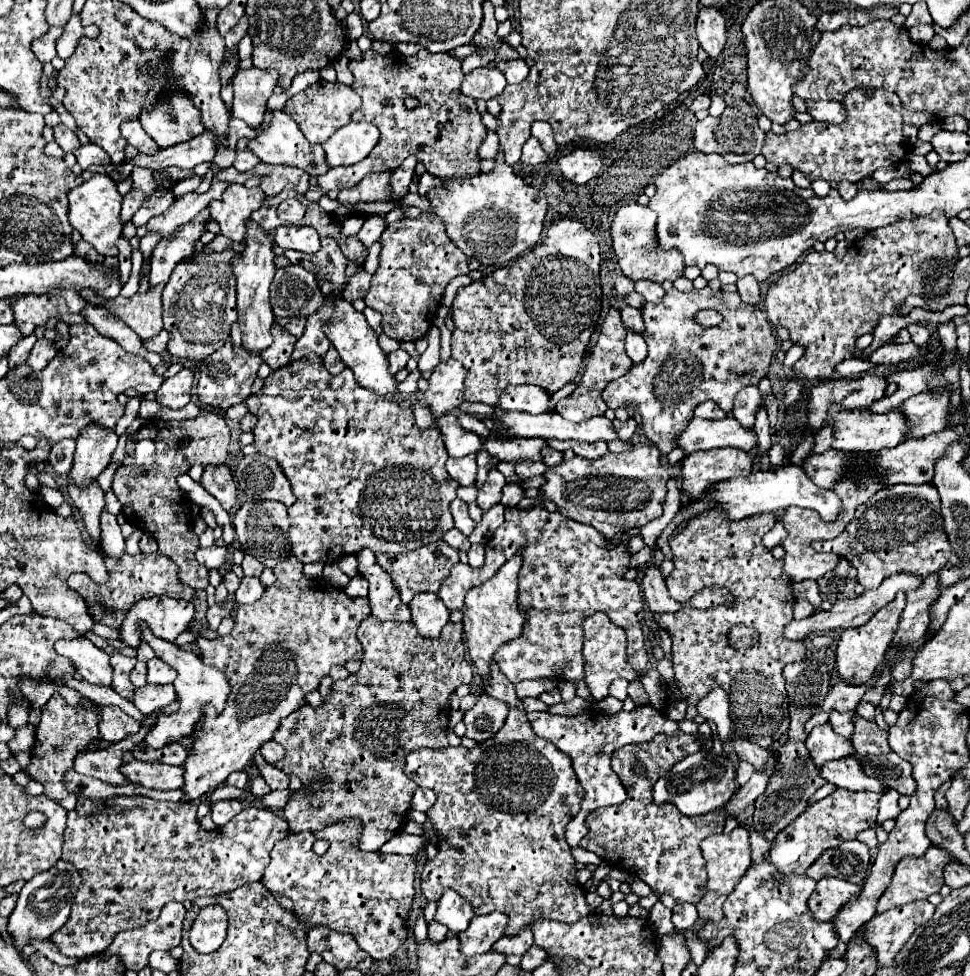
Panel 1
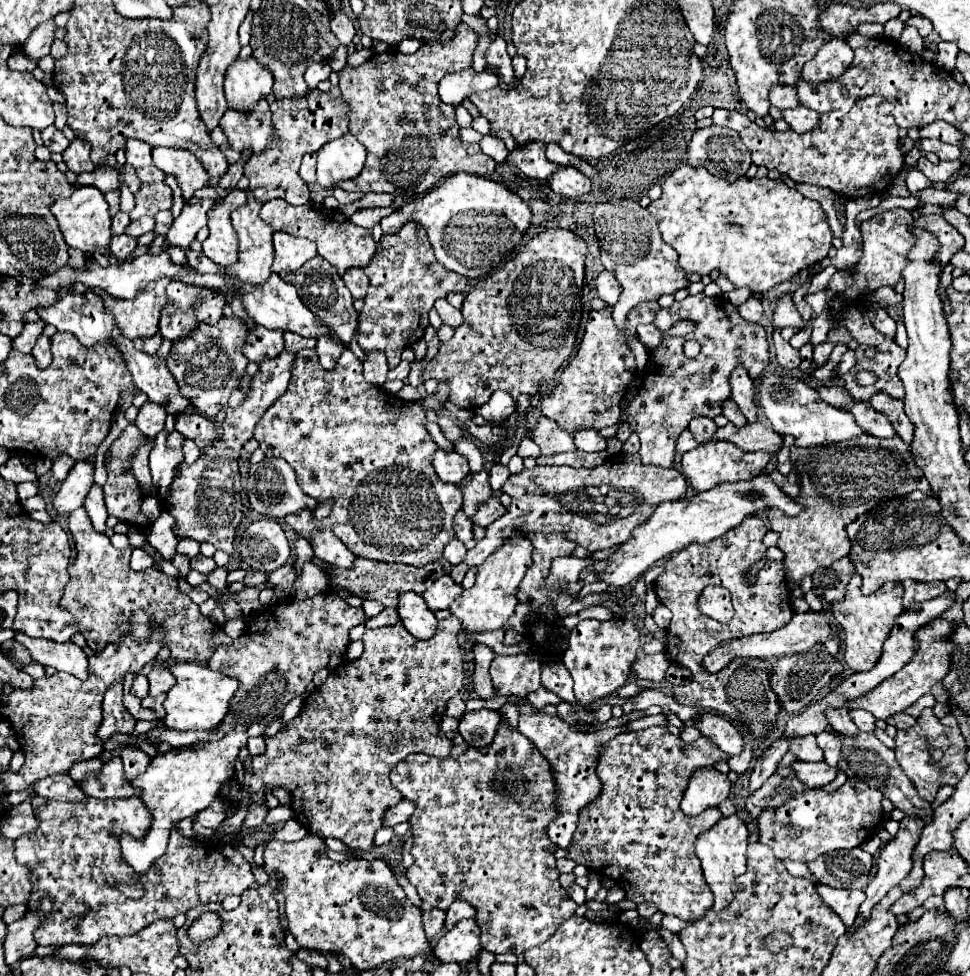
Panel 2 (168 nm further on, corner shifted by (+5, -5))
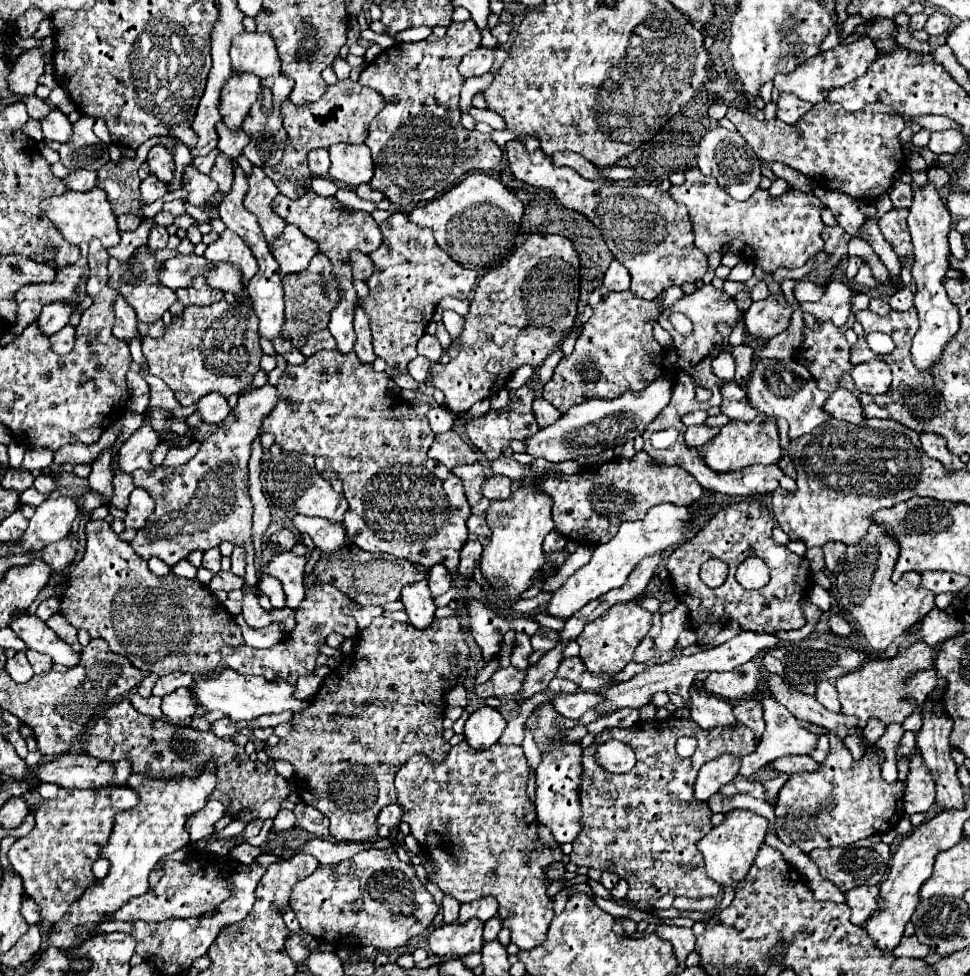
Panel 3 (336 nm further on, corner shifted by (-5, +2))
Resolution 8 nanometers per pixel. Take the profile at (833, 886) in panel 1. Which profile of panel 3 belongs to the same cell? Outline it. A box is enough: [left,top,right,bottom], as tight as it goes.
[846,886,878,926]

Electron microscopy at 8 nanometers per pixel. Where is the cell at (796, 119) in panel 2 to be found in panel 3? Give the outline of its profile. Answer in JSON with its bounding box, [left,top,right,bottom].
[776,92,812,124]

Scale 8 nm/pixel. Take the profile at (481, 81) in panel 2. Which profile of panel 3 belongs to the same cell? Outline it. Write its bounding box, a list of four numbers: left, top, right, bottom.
[460,48,494,78]

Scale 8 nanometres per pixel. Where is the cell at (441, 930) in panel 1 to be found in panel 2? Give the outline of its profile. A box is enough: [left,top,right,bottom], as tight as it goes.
[422,909,444,939]

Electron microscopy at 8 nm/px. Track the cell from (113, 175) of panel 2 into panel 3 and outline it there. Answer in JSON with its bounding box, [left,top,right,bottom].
[64,170,96,192]

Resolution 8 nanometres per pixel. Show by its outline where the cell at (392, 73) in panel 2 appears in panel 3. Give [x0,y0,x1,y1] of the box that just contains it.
[360,22,502,208]

